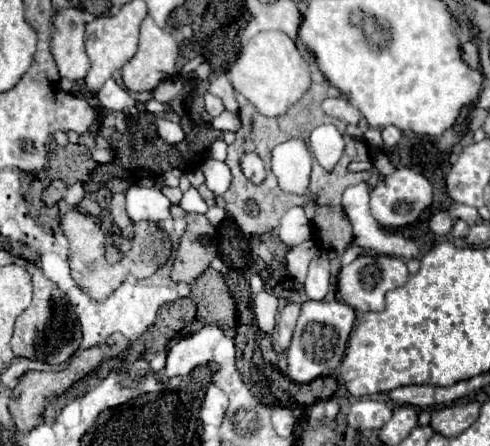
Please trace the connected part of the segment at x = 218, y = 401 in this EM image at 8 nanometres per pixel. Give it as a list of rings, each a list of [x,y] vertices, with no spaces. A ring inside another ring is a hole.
[[[211,384],[207,388],[207,396],[201,406],[201,422],[211,424],[211,426],[221,426],[221,420],[227,410],[227,396],[221,388]]]

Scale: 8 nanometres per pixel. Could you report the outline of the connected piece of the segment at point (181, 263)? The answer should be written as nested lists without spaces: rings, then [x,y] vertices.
[[[185,214],[185,220],[187,228],[179,240],[177,256],[171,268],[171,280],[191,284],[217,256],[217,238],[215,228],[203,214]]]

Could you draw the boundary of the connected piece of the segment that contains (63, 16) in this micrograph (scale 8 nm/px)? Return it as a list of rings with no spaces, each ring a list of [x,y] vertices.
[[[67,8],[53,18],[51,48],[63,78],[77,82],[87,76],[89,58],[85,52],[85,20],[81,10]]]

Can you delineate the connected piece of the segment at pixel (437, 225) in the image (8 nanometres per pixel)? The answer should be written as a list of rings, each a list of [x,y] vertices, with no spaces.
[[[443,212],[433,214],[431,220],[429,220],[429,228],[431,228],[435,234],[439,234],[439,236],[449,234],[451,228],[453,228],[453,218],[451,218],[451,214],[443,214]]]

